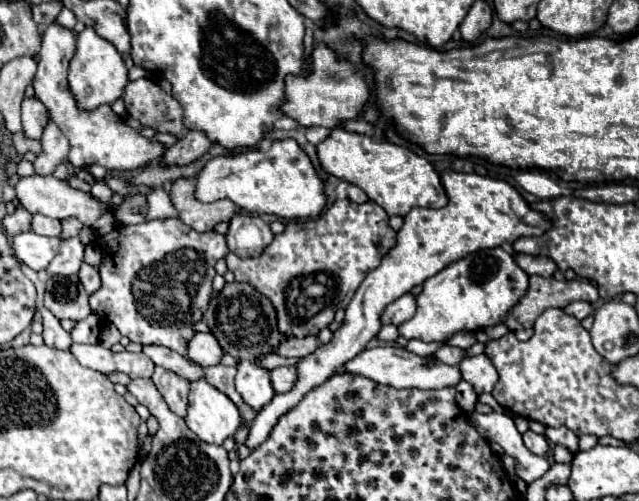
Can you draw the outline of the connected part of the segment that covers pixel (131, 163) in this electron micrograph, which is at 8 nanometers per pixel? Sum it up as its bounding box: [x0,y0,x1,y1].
[33,21,165,171]

